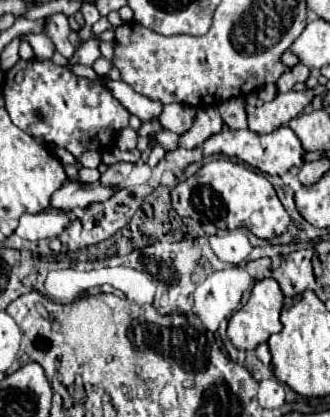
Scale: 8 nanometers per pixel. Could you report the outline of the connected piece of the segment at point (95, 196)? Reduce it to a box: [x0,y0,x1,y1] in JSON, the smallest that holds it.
[51,181,115,211]

